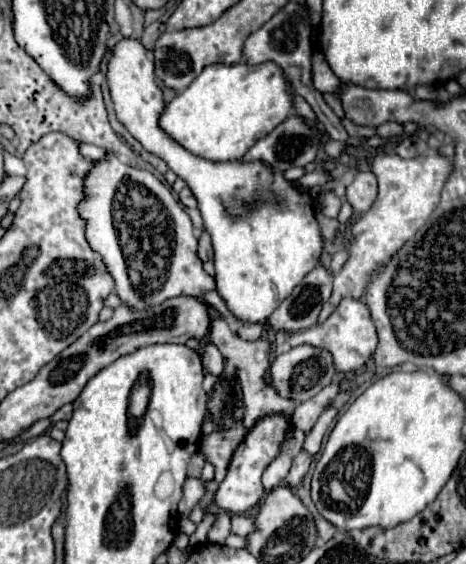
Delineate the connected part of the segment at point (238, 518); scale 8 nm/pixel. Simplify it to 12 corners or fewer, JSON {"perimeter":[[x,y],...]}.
{"perimeter":[[231,516],[231,532],[247,536],[255,530],[253,518]]}

